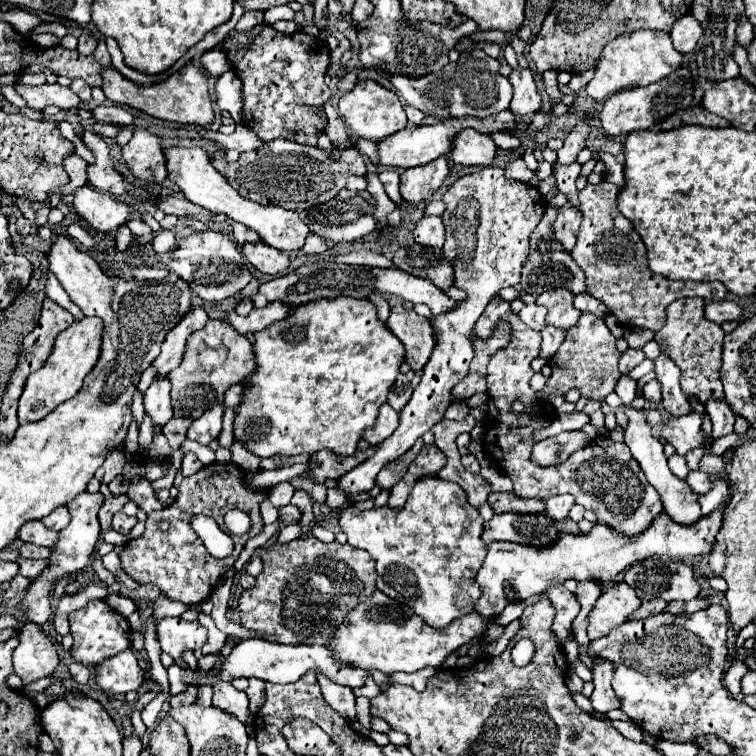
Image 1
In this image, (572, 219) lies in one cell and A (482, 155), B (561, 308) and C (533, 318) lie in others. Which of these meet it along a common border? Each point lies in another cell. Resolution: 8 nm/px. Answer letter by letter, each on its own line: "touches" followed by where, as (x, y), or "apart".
A: apart
B: apart
C: apart

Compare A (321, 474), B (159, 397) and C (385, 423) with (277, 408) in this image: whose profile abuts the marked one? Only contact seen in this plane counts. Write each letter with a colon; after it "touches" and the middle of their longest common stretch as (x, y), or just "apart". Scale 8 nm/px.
A: touches (333, 453)
B: apart
C: touches (375, 419)

